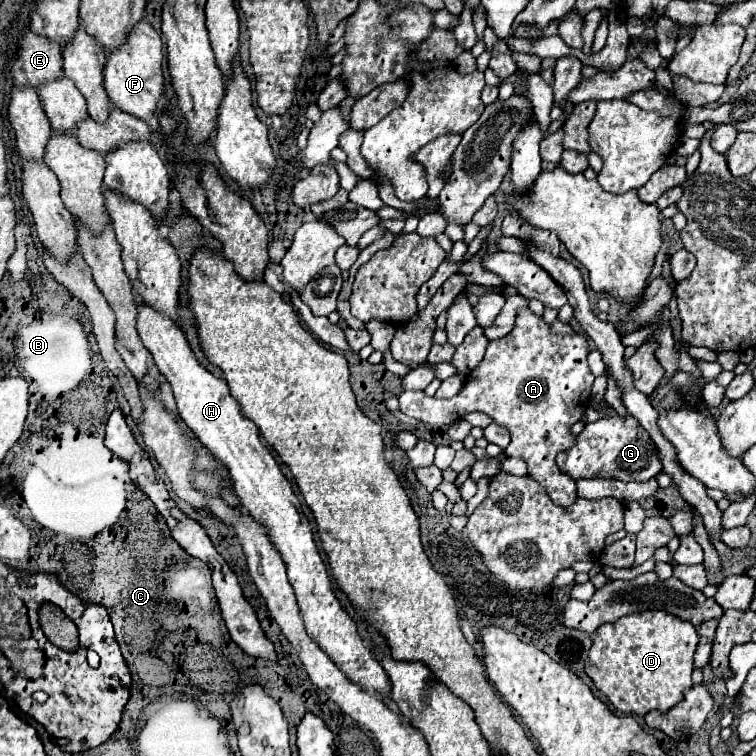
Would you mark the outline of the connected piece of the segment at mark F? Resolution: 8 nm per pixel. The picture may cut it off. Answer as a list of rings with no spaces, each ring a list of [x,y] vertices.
[[[142,18],[130,32],[124,44],[108,52],[104,64],[104,88],[112,104],[122,112],[128,112],[136,118],[148,120],[156,114],[158,102],[164,96],[164,76],[162,76],[162,40],[152,24]]]

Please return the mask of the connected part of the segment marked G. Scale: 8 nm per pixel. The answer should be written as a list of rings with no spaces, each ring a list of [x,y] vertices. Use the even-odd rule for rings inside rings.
[[[618,414],[588,422],[576,436],[576,444],[556,456],[556,464],[560,472],[568,474],[572,480],[616,478],[622,482],[648,482],[662,470],[660,458],[656,456],[656,448],[652,448],[652,438],[648,432],[640,428],[640,422],[636,418],[622,418]]]

